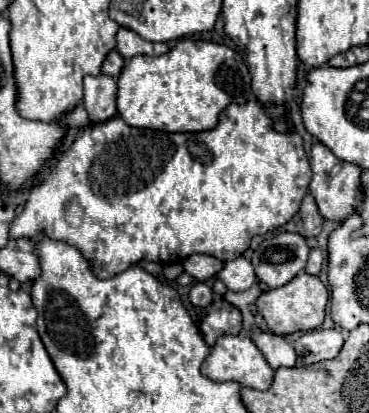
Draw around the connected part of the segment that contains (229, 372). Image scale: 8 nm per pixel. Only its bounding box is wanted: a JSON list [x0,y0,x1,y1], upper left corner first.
[202,335,274,391]

